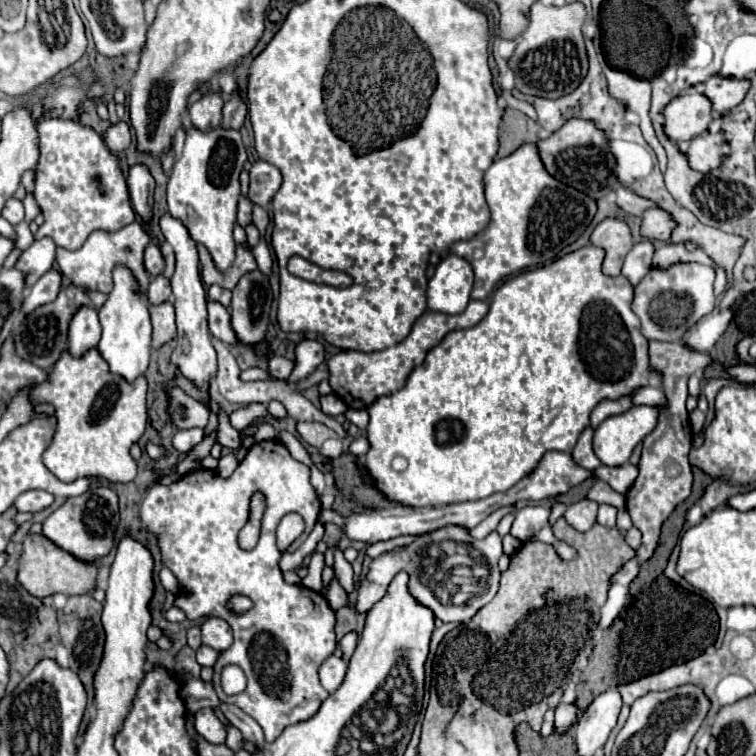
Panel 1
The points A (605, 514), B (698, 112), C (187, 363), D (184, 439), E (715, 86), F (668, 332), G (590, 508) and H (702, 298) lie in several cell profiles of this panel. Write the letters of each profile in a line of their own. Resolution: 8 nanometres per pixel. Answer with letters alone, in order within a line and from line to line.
A
B
C
D
E
F H
G

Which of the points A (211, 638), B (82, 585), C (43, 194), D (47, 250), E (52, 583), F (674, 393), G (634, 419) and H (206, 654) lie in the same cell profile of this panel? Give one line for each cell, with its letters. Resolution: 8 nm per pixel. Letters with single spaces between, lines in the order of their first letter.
A
B E
C
D
F
G
H

